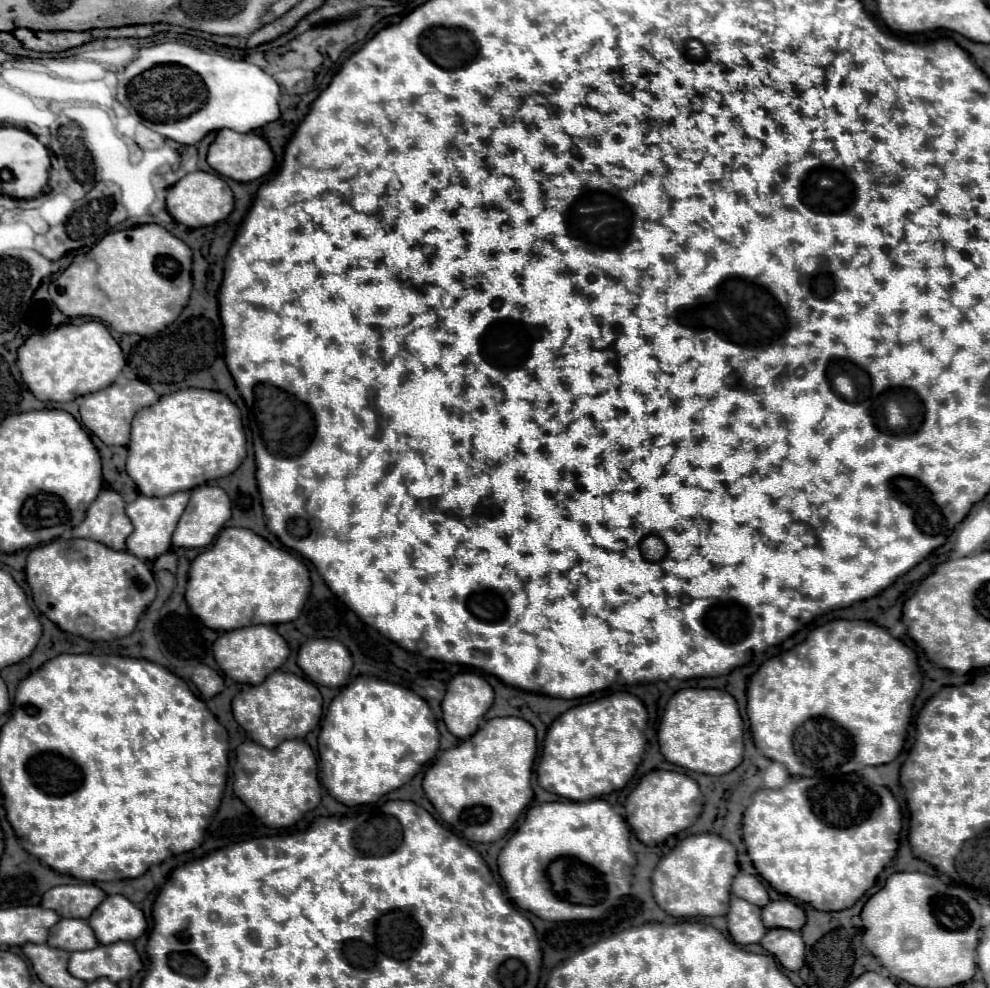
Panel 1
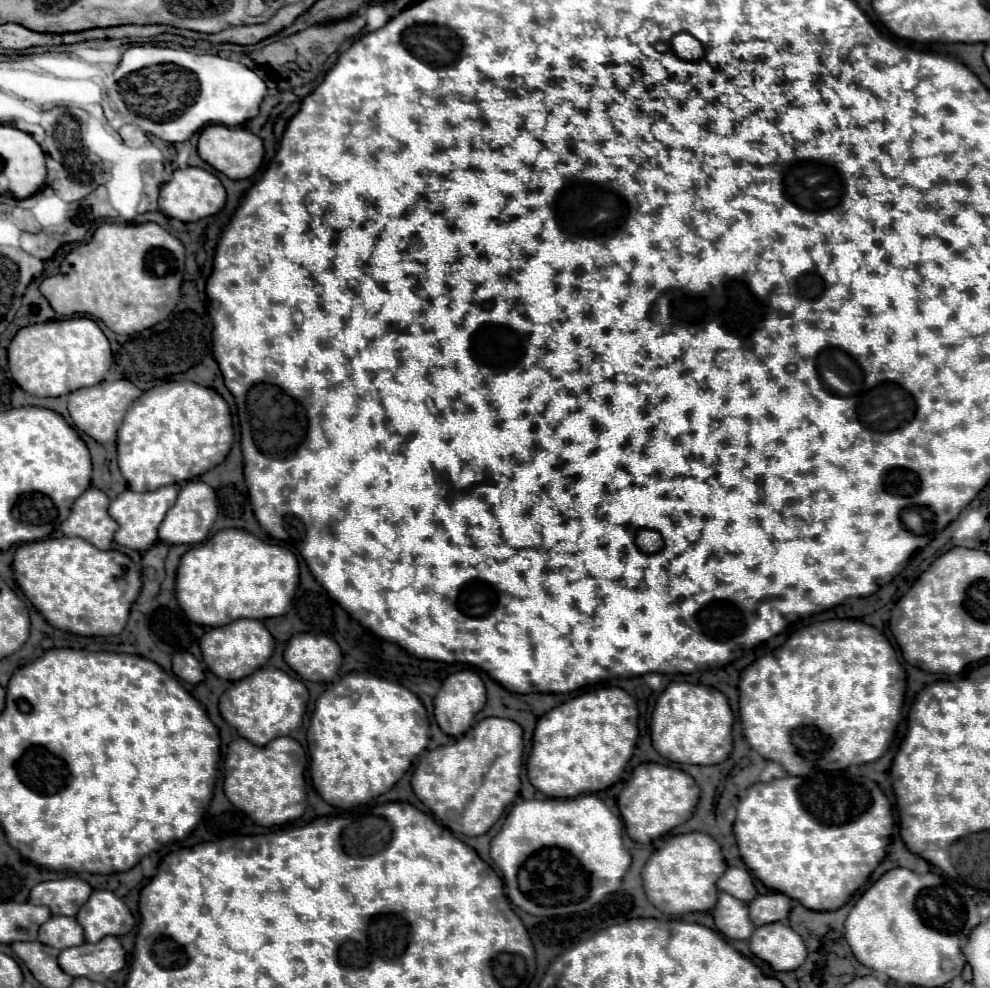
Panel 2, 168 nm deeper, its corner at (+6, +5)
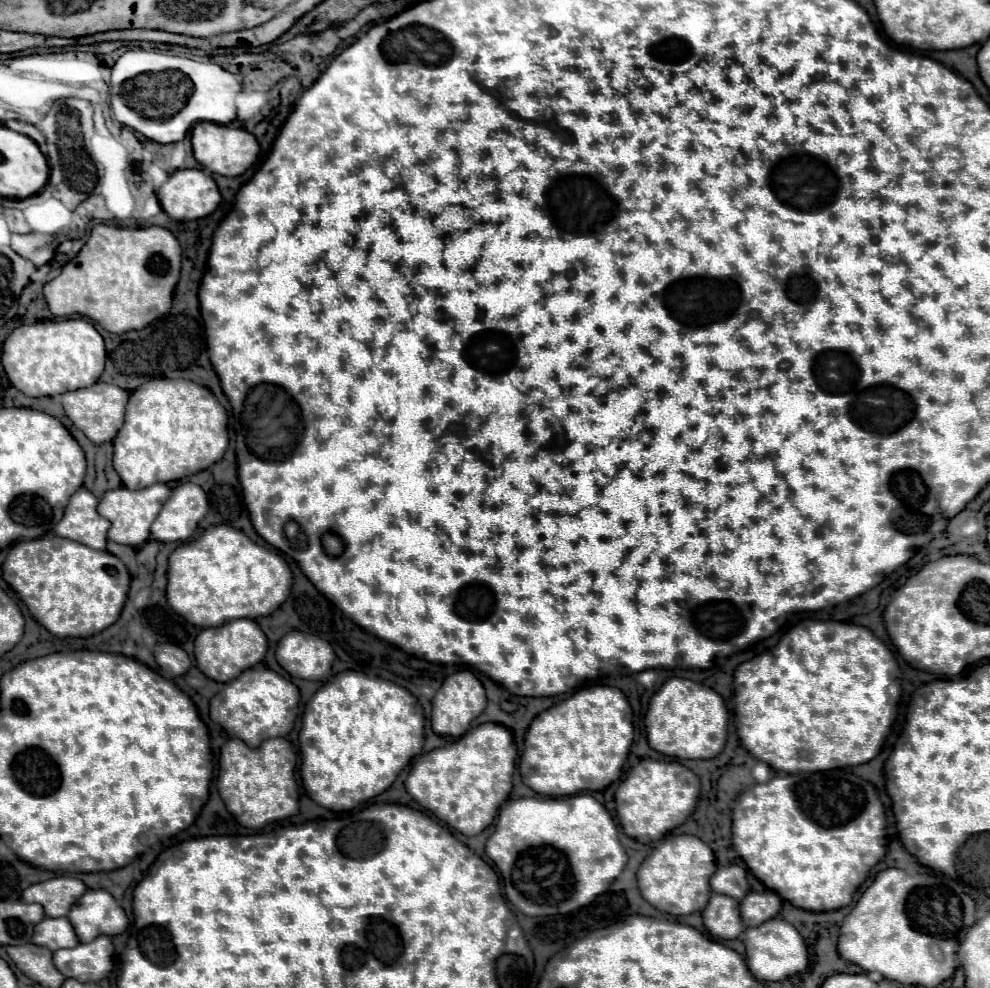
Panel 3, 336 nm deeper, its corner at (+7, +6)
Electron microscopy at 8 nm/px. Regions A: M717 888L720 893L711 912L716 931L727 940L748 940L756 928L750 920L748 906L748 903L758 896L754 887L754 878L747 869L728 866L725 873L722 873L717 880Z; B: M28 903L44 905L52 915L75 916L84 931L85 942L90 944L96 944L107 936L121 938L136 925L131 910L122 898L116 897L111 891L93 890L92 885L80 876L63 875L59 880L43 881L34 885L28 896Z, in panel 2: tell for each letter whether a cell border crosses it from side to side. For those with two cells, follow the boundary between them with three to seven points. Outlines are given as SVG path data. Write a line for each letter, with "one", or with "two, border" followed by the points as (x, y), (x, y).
A: two, border (720, 892), (728, 892), (747, 903)
B: two, border (94, 890), (83, 903), (75, 915)

